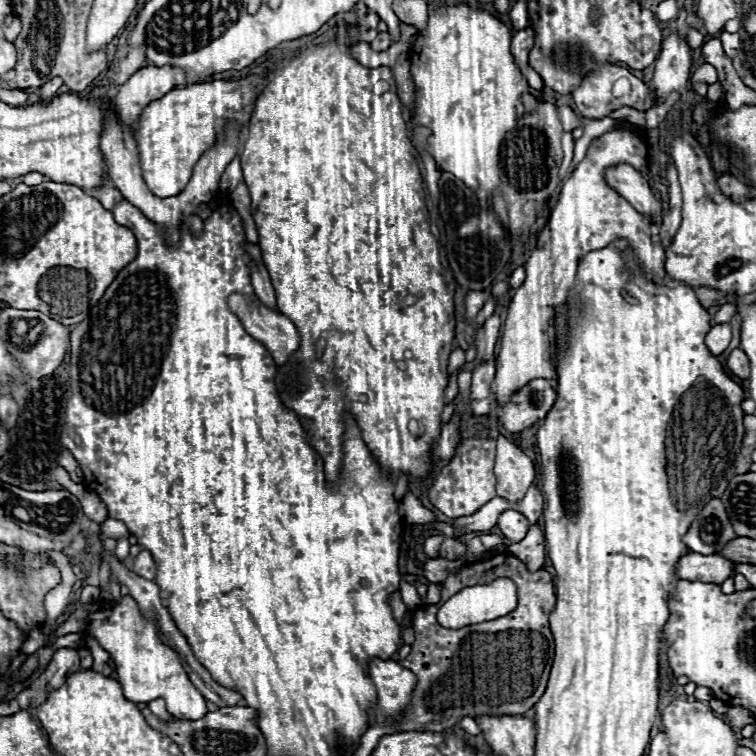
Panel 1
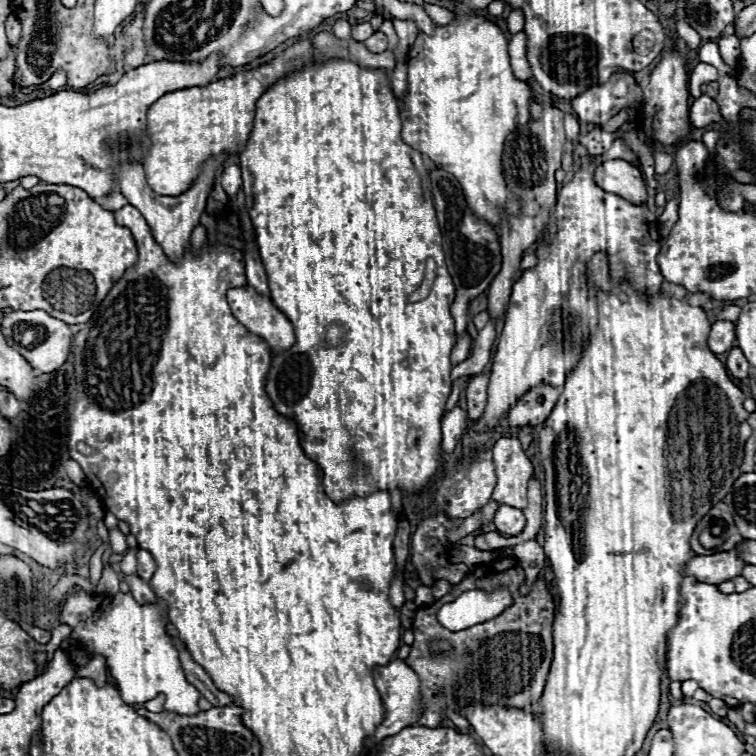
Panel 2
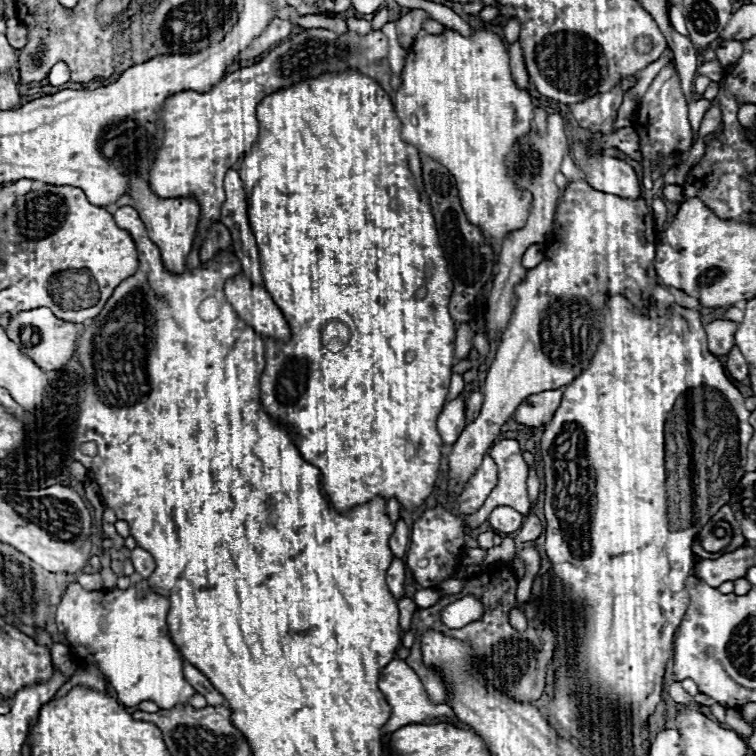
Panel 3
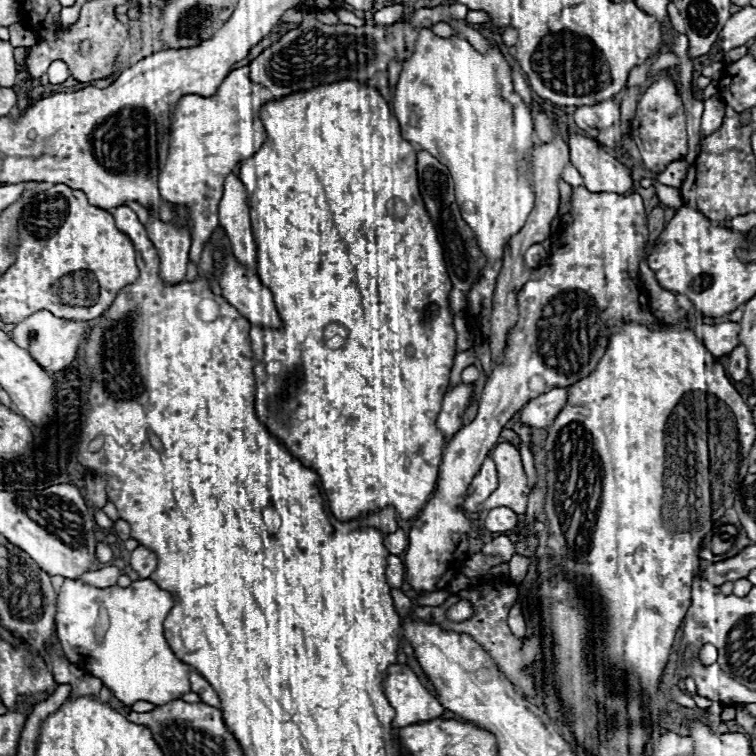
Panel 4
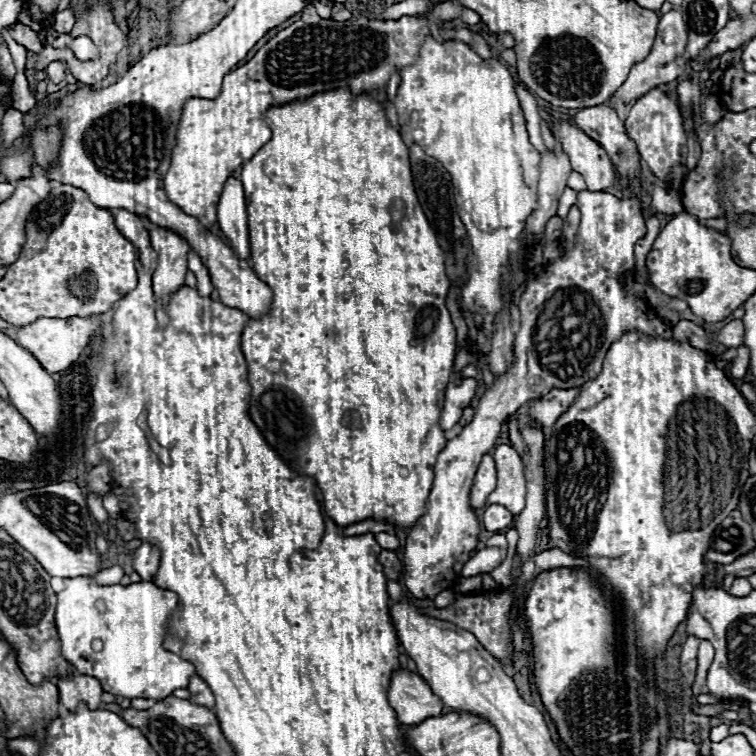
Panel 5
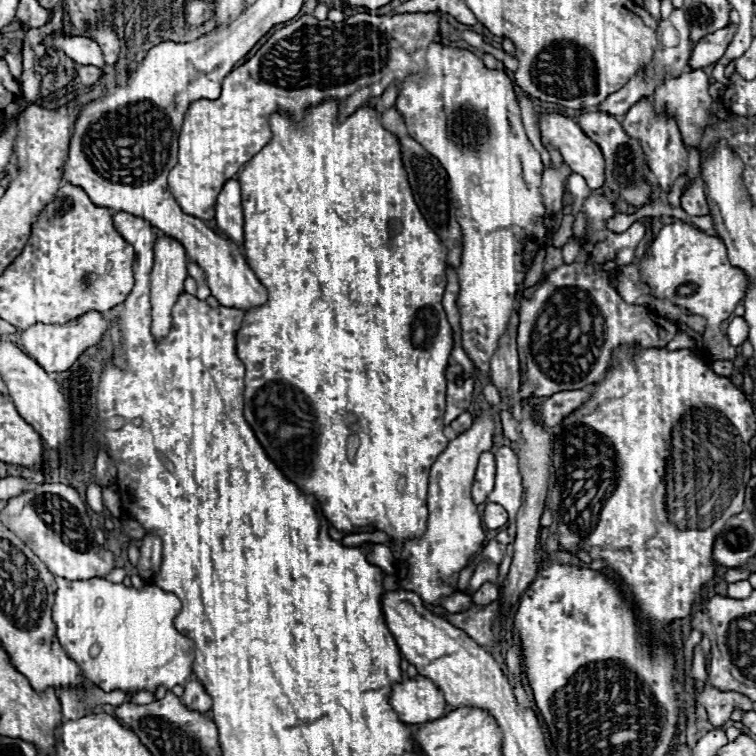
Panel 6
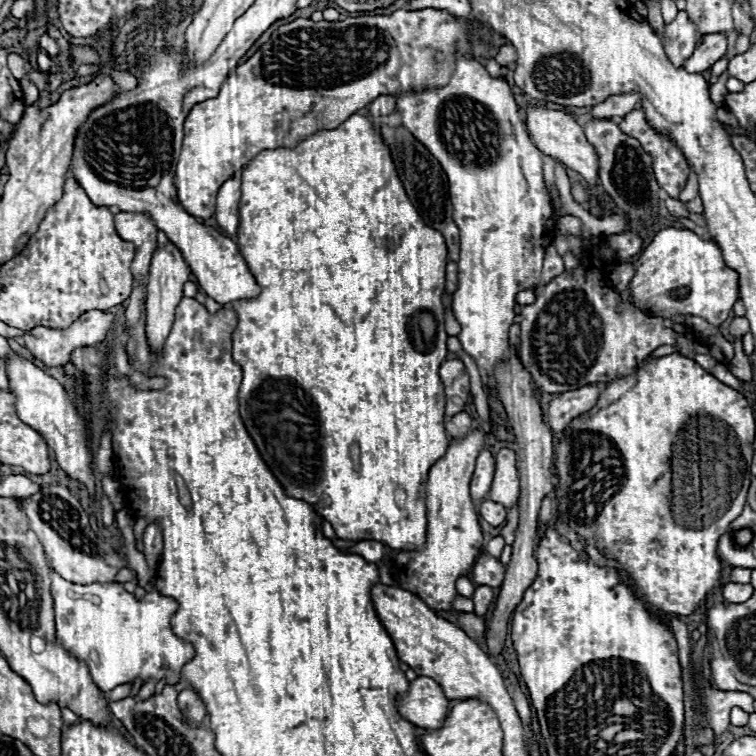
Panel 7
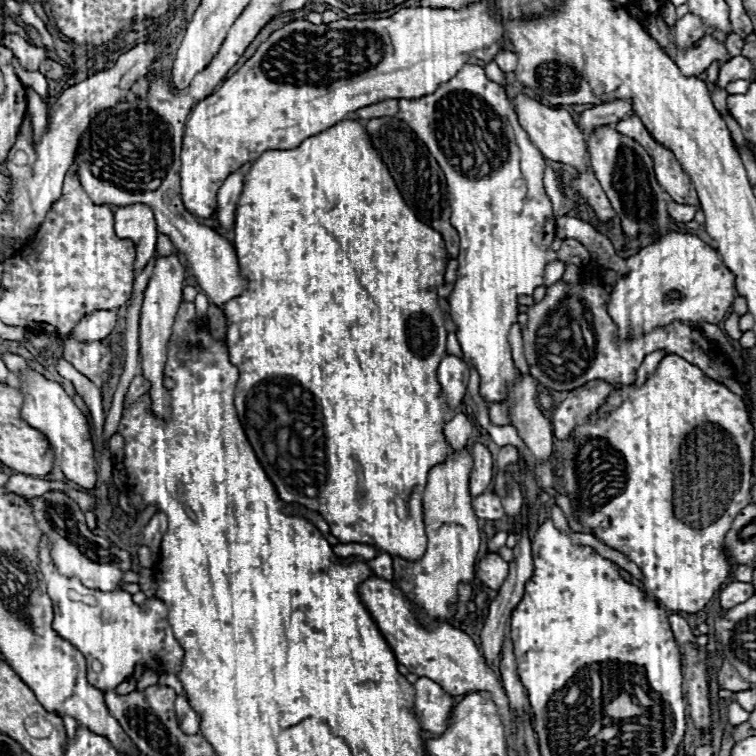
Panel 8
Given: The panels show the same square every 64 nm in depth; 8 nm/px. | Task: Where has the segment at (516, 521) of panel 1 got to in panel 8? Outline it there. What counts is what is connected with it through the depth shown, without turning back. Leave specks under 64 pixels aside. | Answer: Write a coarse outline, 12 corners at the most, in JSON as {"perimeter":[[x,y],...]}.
{"perimeter":[[494,492],[480,494],[474,512],[482,520],[504,518],[502,502]]}

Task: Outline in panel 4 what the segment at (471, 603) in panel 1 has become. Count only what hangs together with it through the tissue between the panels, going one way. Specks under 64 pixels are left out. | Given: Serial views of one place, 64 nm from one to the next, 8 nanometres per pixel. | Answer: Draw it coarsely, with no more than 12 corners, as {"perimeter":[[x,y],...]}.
{"perimeter":[[460,600],[446,612],[450,622],[468,620],[474,608],[468,600]]}

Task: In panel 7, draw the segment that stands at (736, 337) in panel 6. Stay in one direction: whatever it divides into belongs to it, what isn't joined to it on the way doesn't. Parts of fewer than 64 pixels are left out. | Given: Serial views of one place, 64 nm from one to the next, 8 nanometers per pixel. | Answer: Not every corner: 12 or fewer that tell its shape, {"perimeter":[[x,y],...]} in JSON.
{"perimeter":[[744,316],[730,324],[732,338],[742,338],[750,324]]}

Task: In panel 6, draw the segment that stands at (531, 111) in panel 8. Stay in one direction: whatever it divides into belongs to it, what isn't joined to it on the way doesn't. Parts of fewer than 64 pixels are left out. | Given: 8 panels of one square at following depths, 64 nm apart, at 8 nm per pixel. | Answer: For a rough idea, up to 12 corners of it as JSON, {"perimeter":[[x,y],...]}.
{"perimeter":[[540,116],[542,142],[554,144],[592,190],[604,186],[602,150],[574,120]]}

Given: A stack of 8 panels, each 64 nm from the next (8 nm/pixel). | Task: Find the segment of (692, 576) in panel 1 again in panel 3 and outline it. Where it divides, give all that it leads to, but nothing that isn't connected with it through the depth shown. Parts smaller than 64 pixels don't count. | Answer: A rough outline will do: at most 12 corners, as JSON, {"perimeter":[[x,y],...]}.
{"perimeter":[[754,548],[700,558],[692,574],[710,586],[746,576]]}

